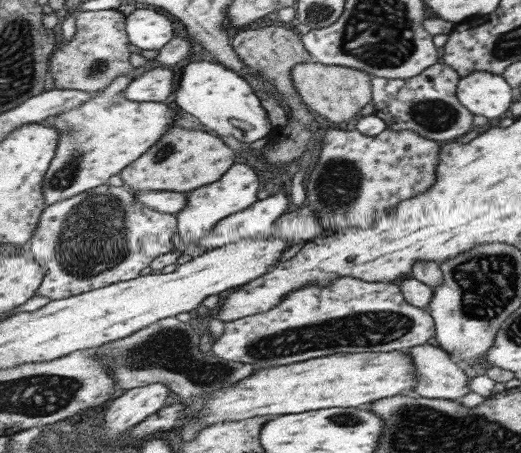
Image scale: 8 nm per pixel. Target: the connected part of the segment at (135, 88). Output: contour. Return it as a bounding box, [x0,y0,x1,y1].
[125,67,175,101]

